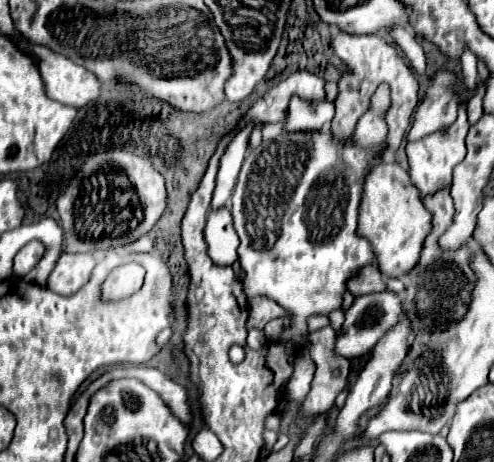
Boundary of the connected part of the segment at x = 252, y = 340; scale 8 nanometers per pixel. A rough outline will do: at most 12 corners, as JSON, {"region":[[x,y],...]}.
{"region":[[255,327],[249,329],[247,343],[259,349],[267,343],[265,333]]}

